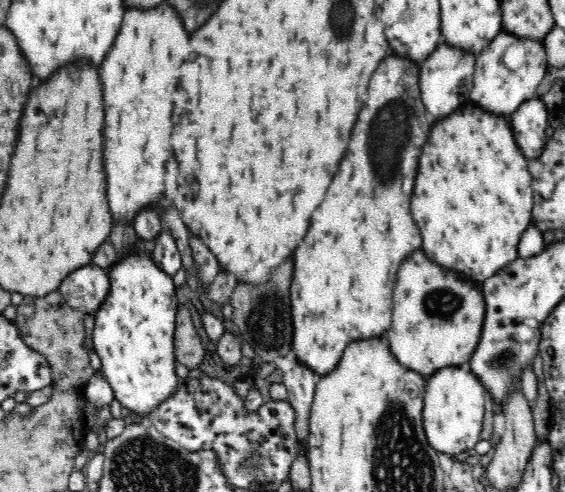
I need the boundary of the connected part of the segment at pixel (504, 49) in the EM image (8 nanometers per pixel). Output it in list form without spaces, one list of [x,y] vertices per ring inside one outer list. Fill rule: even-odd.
[[[503,29],[487,47],[484,47],[482,53],[475,57],[475,73],[471,91],[472,103],[478,103],[482,109],[490,111],[492,115],[508,118],[512,113],[516,112],[516,109],[520,108],[520,105],[537,97],[536,90],[542,83],[547,68],[544,44],[535,43],[533,39],[517,37]]]

